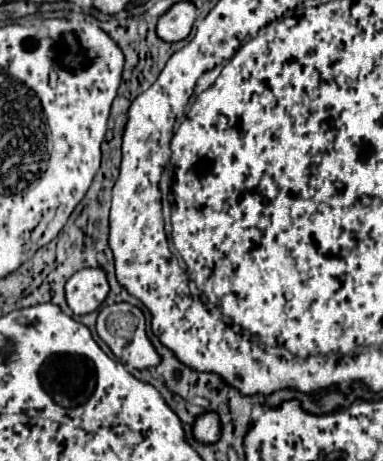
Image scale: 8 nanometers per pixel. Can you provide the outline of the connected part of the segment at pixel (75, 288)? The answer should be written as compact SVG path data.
M82 268L66 282L66 302L76 316L90 314L108 296L108 280L102 268Z

